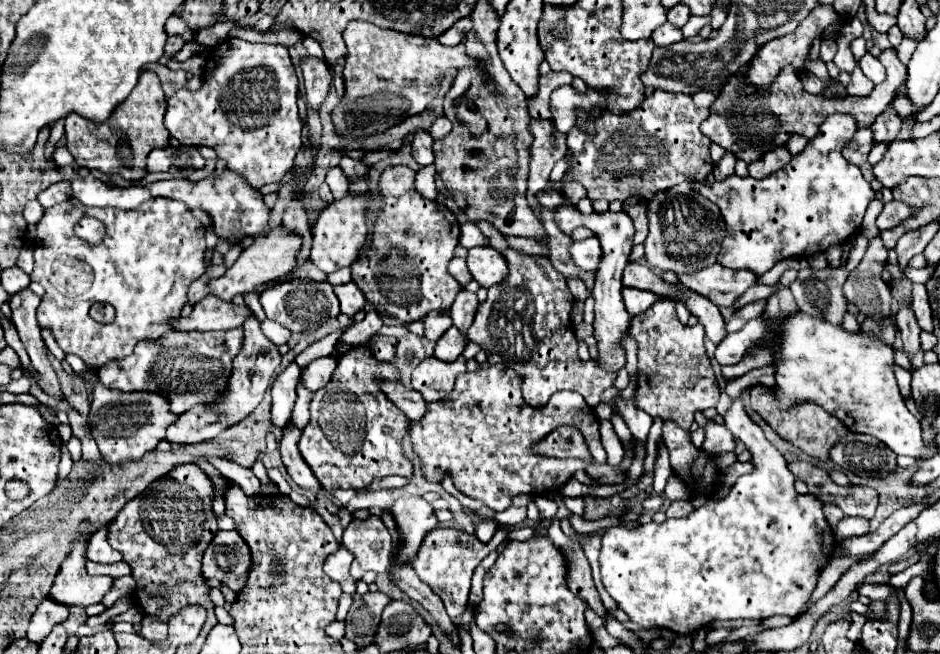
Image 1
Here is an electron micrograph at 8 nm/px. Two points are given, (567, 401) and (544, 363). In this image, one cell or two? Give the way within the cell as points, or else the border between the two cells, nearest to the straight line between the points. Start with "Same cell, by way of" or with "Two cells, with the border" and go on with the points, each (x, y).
Two cells, with the border (539, 407), (544, 406), (555, 392), (570, 390), (581, 394), (586, 403), (594, 409)

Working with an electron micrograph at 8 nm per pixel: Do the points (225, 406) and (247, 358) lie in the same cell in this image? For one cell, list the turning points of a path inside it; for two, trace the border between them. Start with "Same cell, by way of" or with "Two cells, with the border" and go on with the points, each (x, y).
Same cell, by way of (246, 384)

